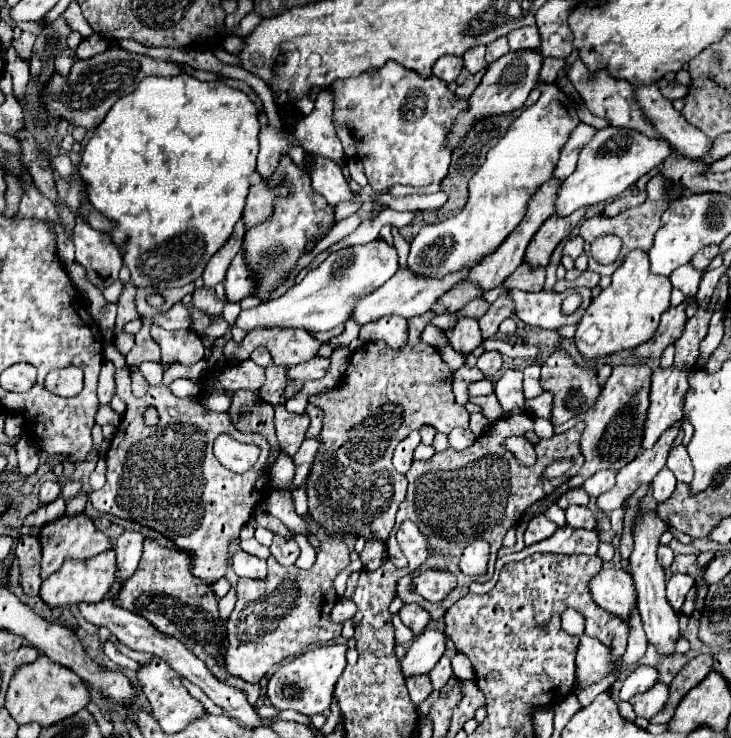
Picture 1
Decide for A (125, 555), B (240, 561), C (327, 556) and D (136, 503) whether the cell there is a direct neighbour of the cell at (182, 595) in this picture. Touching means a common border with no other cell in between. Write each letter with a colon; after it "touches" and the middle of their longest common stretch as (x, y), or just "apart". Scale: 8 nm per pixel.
A: touches (133, 572)
B: apart
C: touches (236, 677)
D: touches (190, 566)

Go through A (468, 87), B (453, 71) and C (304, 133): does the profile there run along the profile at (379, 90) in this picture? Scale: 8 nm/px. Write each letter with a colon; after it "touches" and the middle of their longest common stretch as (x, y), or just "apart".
A: touches (458, 97)
B: touches (440, 79)
C: touches (333, 104)

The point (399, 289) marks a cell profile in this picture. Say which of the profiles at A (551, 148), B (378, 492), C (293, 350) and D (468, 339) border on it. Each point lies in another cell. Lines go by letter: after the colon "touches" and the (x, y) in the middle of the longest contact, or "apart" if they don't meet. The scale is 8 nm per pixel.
A: touches (434, 278)
B: touches (418, 315)
C: apart
D: apart

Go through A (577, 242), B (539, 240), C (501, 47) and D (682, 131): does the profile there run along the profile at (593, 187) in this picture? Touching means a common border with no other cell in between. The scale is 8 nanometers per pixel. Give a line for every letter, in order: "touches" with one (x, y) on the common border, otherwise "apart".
A: apart
B: touches (571, 214)
C: apart
D: touches (668, 142)

